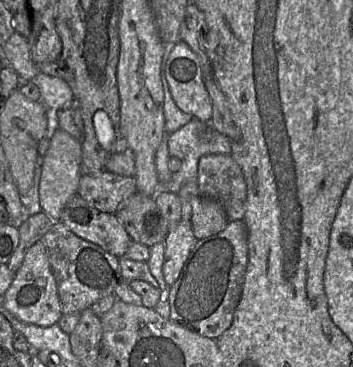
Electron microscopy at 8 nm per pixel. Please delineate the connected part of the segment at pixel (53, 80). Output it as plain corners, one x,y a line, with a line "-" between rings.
40,72
33,81
40,90
41,102
47,116
47,138
51,138
58,129
58,114
67,103
74,100
73,92
62,78

